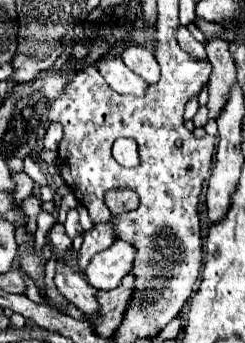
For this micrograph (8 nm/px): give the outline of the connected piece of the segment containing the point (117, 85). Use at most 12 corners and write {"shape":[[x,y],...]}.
{"shape":[[118,55],[98,63],[106,83],[120,95],[144,97],[148,85]]}

